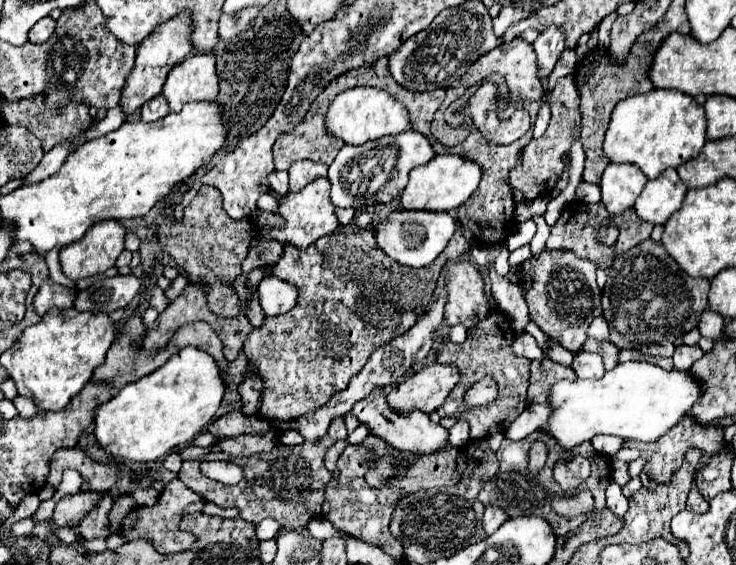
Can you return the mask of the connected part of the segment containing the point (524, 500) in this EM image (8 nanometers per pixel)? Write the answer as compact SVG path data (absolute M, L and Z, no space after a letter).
M532 433L522 441L508 441L504 439L500 449L496 451L496 457L500 461L500 469L498 473L484 483L482 491L480 491L480 501L484 505L500 505L510 517L520 517L520 515L536 515L546 519L552 527L556 535L566 535L570 531L574 531L578 525L582 525L582 521L586 521L586 517L560 517L556 511L552 511L552 497L554 495L562 495L562 487L554 481L552 471L554 471L554 457L548 457L544 469L540 469L540 473L530 473L528 469L528 451L532 447L532 443L536 439L540 439L542 435Z

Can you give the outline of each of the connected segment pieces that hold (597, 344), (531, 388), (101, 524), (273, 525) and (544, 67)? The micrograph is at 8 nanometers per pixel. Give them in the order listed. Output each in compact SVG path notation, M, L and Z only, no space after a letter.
M588 339L582 349L584 349L584 351L600 353L602 359L604 359L604 367L606 367L608 371L618 365L618 349L616 349L610 341L594 341L594 339Z
M544 359L540 363L532 363L532 375L530 375L530 385L528 385L528 401L530 403L546 403L550 387L560 379L576 381L576 373L570 367L558 365L550 359Z
M102 491L98 493L100 499L98 499L98 505L96 509L92 509L78 525L80 529L80 535L84 539L94 539L94 537L108 537L110 531L108 531L108 511L112 507L112 497L110 493Z
M264 519L262 523L258 523L256 527L256 535L260 541L266 541L266 539L272 539L276 537L280 531L280 525L274 521L274 519Z
M554 25L548 27L546 31L542 31L534 39L532 47L534 47L536 55L538 55L538 77L540 79L546 79L552 73L556 61L560 59L562 51L564 51L564 39L566 39L564 29L554 27Z

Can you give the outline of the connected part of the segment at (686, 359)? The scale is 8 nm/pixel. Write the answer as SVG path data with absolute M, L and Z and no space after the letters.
M680 345L676 347L672 359L674 359L674 369L678 371L688 371L692 367L694 361L698 361L698 357L702 357L702 349L698 345L690 347L690 345Z

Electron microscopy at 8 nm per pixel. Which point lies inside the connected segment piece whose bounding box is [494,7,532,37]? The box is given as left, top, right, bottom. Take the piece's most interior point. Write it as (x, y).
(508, 16)

